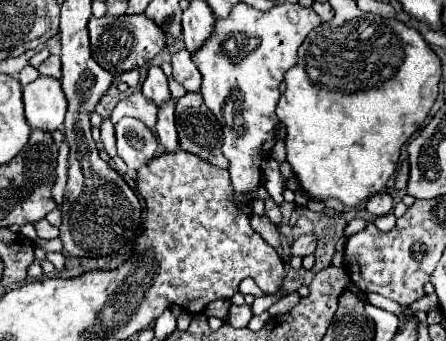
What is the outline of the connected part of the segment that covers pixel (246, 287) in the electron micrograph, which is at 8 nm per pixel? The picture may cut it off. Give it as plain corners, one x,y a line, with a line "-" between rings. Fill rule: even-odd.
246,278
240,283
239,292
243,295
250,293
255,297
263,297
265,295
251,278

